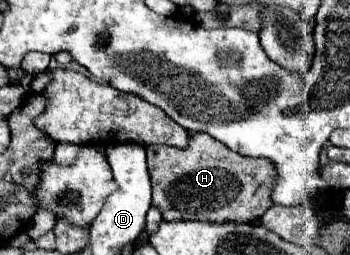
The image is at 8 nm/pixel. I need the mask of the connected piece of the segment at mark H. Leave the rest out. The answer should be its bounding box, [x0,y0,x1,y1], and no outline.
[147,134,275,224]

